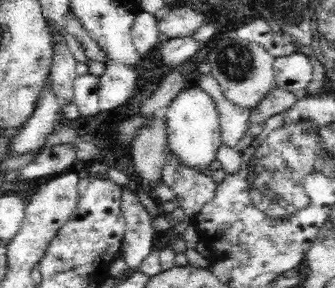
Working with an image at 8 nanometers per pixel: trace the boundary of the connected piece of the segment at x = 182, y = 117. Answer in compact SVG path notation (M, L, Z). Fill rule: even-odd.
M197 84L179 92L162 113L165 116L168 149L181 165L194 167L199 171L210 171L211 161L215 161L217 149L221 147L221 128L219 112L215 102Z

